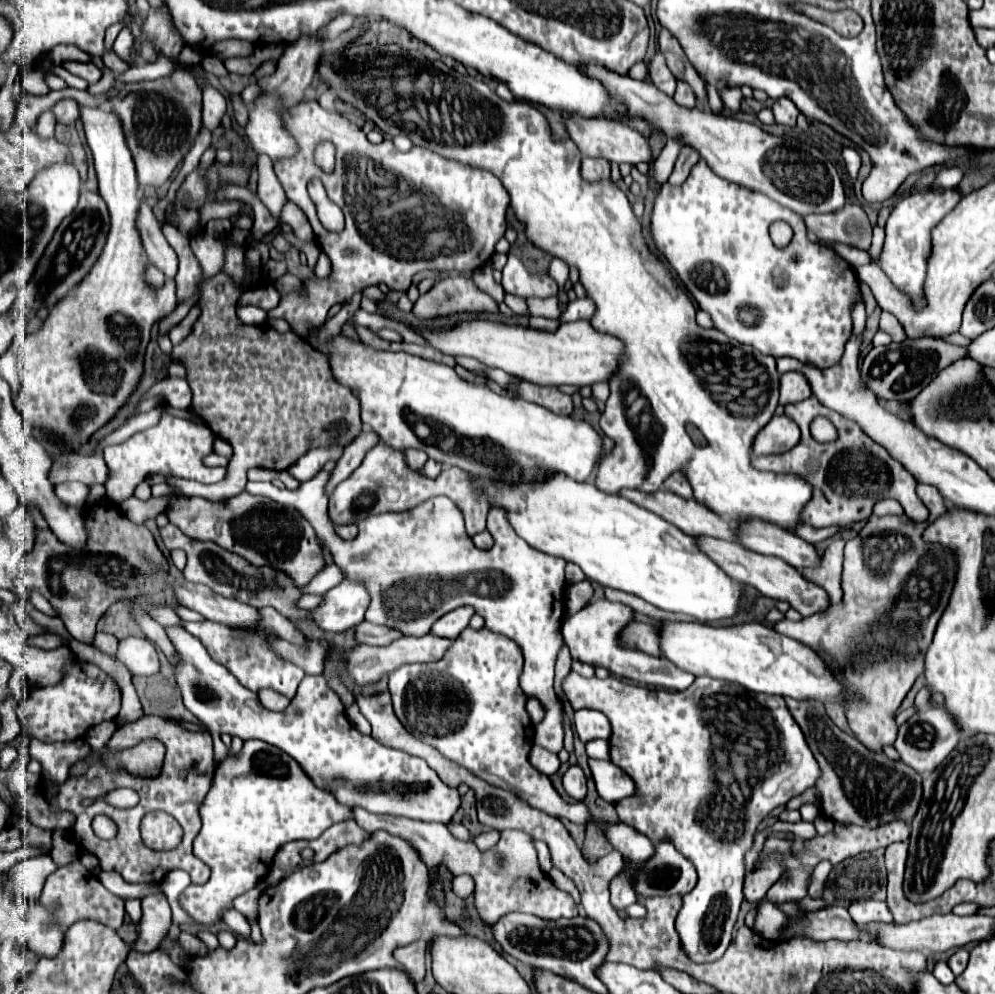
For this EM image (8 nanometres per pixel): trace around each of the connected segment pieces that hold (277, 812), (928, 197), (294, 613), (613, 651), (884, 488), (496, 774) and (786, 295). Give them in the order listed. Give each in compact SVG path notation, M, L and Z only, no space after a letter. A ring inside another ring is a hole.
M247 740L239 754L229 752L219 762L213 778L213 790L209 790L205 806L201 806L203 828L195 840L195 856L211 868L211 878L205 886L189 886L183 892L183 908L203 926L221 924L225 910L233 908L233 900L255 888L267 876L271 860L283 844L293 840L315 840L333 826L333 822L341 822L341 818L351 818L351 812L345 810L333 794L317 790L293 758L261 740Z
M929 186L921 192L909 194L897 202L893 208L887 224L885 224L885 244L881 252L879 266L885 270L889 280L909 296L915 310L925 308L925 276L927 276L927 262L931 254L931 230L957 206L963 194L957 188L939 188Z
M167 524L163 528L159 528L161 532L161 538L163 538L163 544L167 546L167 550L183 550L187 554L187 568L183 570L185 578L189 582L201 582L201 584L207 584L213 592L225 596L225 598L233 598L233 600L239 600L243 604L249 604L253 608L263 608L263 606L273 606L281 616L285 616L289 622L297 624L301 620L305 622L313 622L311 620L311 610L303 610L297 606L299 598L303 596L301 588L297 586L297 582L285 574L283 570L277 570L277 568L271 568L271 566L253 566L249 564L245 558L217 546L215 542L209 542L209 540L197 540L197 538L191 538L187 534L183 534L177 526L173 524Z
M605 598L593 600L579 612L569 614L563 622L563 636L565 636L565 644L571 650L571 658L589 662L591 666L603 666L609 672L613 672L621 678L629 678L641 686L668 690L689 688L695 680L693 674L679 670L667 658L653 658L641 650L621 646L621 630L625 630L633 622L633 618L635 618L635 610L631 606L625 606L621 602L609 602Z
M815 396L787 404L785 412L799 424L801 428L801 442L783 454L767 454L767 456L755 456L753 466L759 470L769 470L769 472L783 472L783 474L801 474L817 494L807 502L801 518L805 518L805 524L811 524L815 528L831 526L831 524L841 524L849 526L853 522L865 520L873 514L873 506L885 498L897 500L905 514L913 518L915 522L925 522L929 518L929 510L925 508L923 500L917 496L917 478L899 462L895 460L881 444L871 440L857 422L843 418L841 414L825 408ZM823 416L833 422L837 428L837 438L831 442L817 442L811 432L809 424L817 418Z
M465 628L449 648L449 654L445 654L445 658L429 664L403 664L395 672L391 672L389 692L395 714L399 722L409 730L409 734L439 750L447 760L467 768L471 774L489 782L491 786L513 792L531 808L543 810L557 818L567 818L575 824L587 824L589 820L593 820L587 806L583 802L567 804L557 794L551 780L533 770L527 760L531 750L531 736L535 732L525 708L527 696L519 686L521 672L523 672L523 654L513 640L501 634L493 634L491 630L485 628L481 630Z
M699 160L685 184L671 186L665 182L661 186L651 212L649 230L657 250L667 258L701 310L711 316L719 332L773 358L791 356L815 368L829 368L839 362L843 346L851 336L849 308L861 298L859 282L843 258L819 242L807 240L807 228L801 216L777 206L777 202L765 198L765 194L753 194L717 176L705 160ZM773 220L785 220L793 228L793 240L783 250L775 248L769 238L767 230Z

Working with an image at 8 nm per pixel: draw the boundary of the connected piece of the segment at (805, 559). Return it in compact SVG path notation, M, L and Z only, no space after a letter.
M739 526L739 530L741 544L753 552L783 558L797 570L819 566L821 556L813 544L805 542L797 534L789 534L789 530L781 530L779 526Z

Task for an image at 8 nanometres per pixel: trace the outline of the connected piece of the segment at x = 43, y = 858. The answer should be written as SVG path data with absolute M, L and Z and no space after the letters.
M51 854L33 856L9 870L9 888L13 888L15 894L25 894L25 898L39 898L45 878L57 868L59 864L51 858Z

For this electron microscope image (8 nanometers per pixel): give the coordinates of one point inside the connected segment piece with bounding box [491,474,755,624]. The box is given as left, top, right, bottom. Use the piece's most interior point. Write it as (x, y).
(615, 542)

